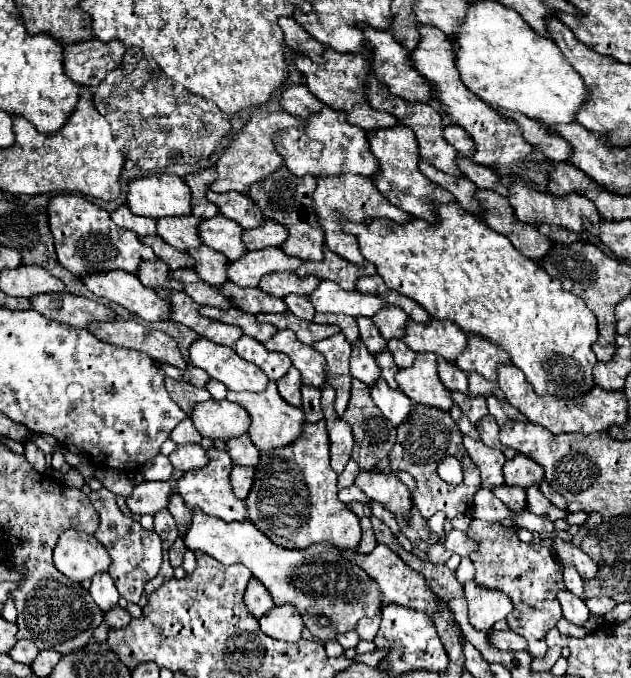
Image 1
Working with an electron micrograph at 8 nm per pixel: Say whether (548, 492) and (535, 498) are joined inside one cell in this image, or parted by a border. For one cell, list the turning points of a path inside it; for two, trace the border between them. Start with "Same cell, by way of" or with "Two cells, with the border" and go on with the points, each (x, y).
Two cells, with the border (539, 485), (540, 491), (549, 502), (552, 502), (557, 508), (566, 509)

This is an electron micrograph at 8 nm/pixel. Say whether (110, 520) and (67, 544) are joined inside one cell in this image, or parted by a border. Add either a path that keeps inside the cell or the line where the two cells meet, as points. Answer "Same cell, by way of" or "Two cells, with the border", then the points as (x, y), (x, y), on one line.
Two cells, with the border (95, 535), (95, 538), (105, 546), (106, 551), (111, 556), (112, 564), (108, 572)

